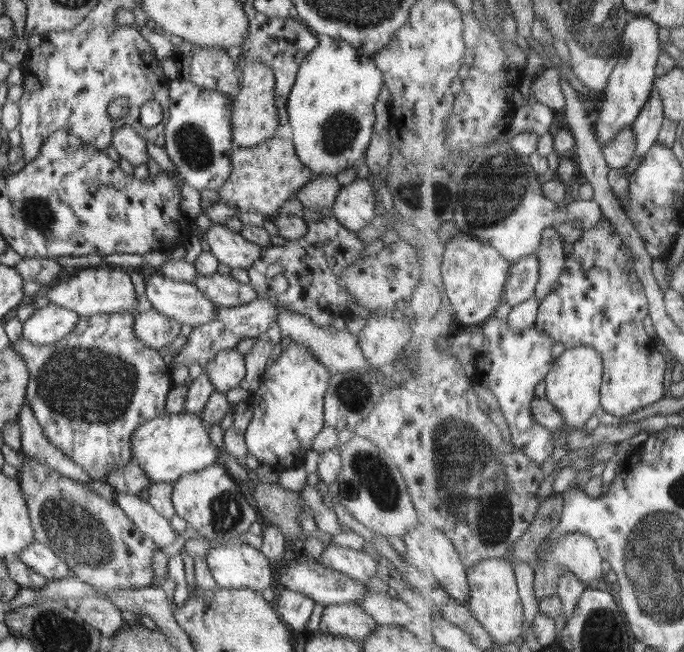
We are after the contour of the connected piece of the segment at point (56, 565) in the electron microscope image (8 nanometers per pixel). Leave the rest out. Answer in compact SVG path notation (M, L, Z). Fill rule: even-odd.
M36 540L18 554L17 558L47 579L64 579L72 574L64 559Z

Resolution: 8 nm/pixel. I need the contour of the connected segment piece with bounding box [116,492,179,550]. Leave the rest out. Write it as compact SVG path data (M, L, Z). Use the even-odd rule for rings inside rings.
M117 494L116 504L122 508L136 528L154 541L156 547L164 550L178 538L179 534L172 528L169 519L154 510L148 501L141 500L136 494Z

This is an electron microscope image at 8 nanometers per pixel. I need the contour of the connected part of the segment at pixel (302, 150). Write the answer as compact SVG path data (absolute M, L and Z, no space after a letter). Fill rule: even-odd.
M324 36L301 62L286 108L295 151L314 176L335 177L367 153L376 120L374 104L385 85L373 57L361 54L345 40Z

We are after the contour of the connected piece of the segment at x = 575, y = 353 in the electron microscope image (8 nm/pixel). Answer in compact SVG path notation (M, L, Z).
M592 346L569 348L557 360L556 367L548 375L548 398L560 409L574 428L585 428L588 420L598 414L603 406L603 385L607 376L602 352Z

